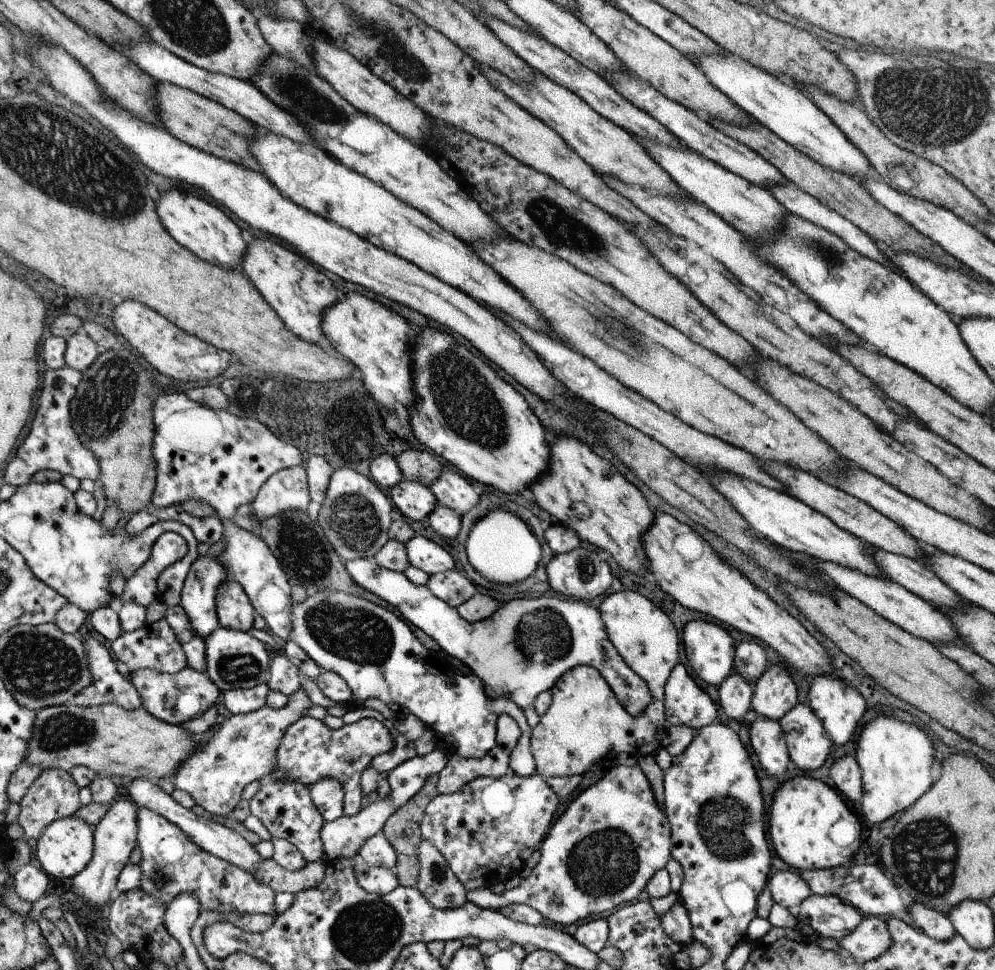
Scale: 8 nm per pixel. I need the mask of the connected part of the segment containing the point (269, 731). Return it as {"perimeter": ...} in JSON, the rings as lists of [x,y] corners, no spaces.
{"perimeter":[[[301,687],[294,691],[294,694],[288,696],[288,704],[284,708],[276,709],[265,705],[259,711],[232,715],[221,726],[216,726],[213,729],[214,736],[205,746],[197,747],[196,752],[180,764],[180,768],[176,770],[176,776],[173,776],[171,782],[174,783],[176,789],[188,792],[194,798],[194,802],[210,814],[222,816],[222,818],[227,817],[243,798],[243,789],[248,784],[258,781],[262,776],[270,774],[274,770],[274,766],[278,765],[276,752],[288,727],[306,715],[308,708],[312,708],[312,705],[313,703]]]}

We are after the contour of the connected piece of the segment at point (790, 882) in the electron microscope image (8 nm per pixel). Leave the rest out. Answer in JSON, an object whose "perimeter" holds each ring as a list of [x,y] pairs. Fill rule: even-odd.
{"perimeter":[[[773,870],[767,884],[774,902],[790,910],[797,909],[806,898],[813,895],[801,875],[790,870]]]}

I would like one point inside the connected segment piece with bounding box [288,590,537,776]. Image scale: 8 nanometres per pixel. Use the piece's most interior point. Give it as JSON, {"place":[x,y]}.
{"place":[375,651]}

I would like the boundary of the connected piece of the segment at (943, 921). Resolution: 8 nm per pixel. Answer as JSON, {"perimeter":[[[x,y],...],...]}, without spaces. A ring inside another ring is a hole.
{"perimeter":[[[913,902],[908,906],[908,912],[914,920],[913,928],[938,942],[950,942],[954,938],[954,934],[957,934],[947,915],[926,907],[920,902]]]}

